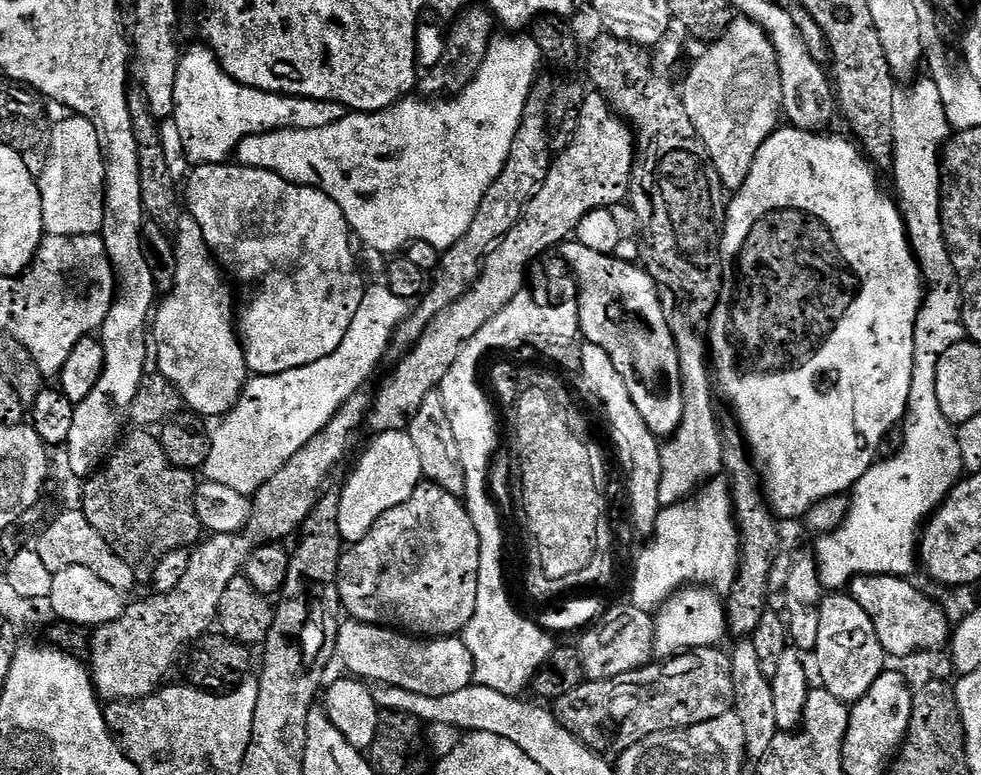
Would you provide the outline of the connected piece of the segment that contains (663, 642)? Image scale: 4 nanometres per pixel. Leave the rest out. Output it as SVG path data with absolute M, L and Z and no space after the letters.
M684 588L677 596L672 596L655 616L655 655L671 658L697 648L719 645L720 639L728 632L726 604L716 592L708 588Z

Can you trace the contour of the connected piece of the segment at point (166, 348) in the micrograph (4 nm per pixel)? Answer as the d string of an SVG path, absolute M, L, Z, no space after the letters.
M184 214L179 232L180 237L174 240L176 281L154 312L154 360L160 363L159 375L174 382L191 411L205 418L223 418L236 407L250 379L238 335L238 316L234 308L232 312L229 281L202 234L202 226L193 216Z

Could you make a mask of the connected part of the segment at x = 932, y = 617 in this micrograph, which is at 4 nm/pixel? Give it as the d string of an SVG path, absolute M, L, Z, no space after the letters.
M858 576L850 585L850 594L870 614L878 638L889 656L943 649L948 640L950 616L939 603L903 576Z

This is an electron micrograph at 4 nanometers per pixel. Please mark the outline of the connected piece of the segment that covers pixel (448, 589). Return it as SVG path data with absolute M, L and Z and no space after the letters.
M433 482L421 483L420 487L414 490L414 494L402 506L394 506L394 510L387 512L379 522L362 538L358 543L351 545L340 558L340 602L343 611L349 617L364 621L368 624L379 624L391 626L397 630L407 630L420 638L443 638L455 637L463 633L467 623L474 617L475 606L478 601L478 576L479 576L479 554L480 540L479 532L468 513L465 501L455 496L453 492L447 492Z

